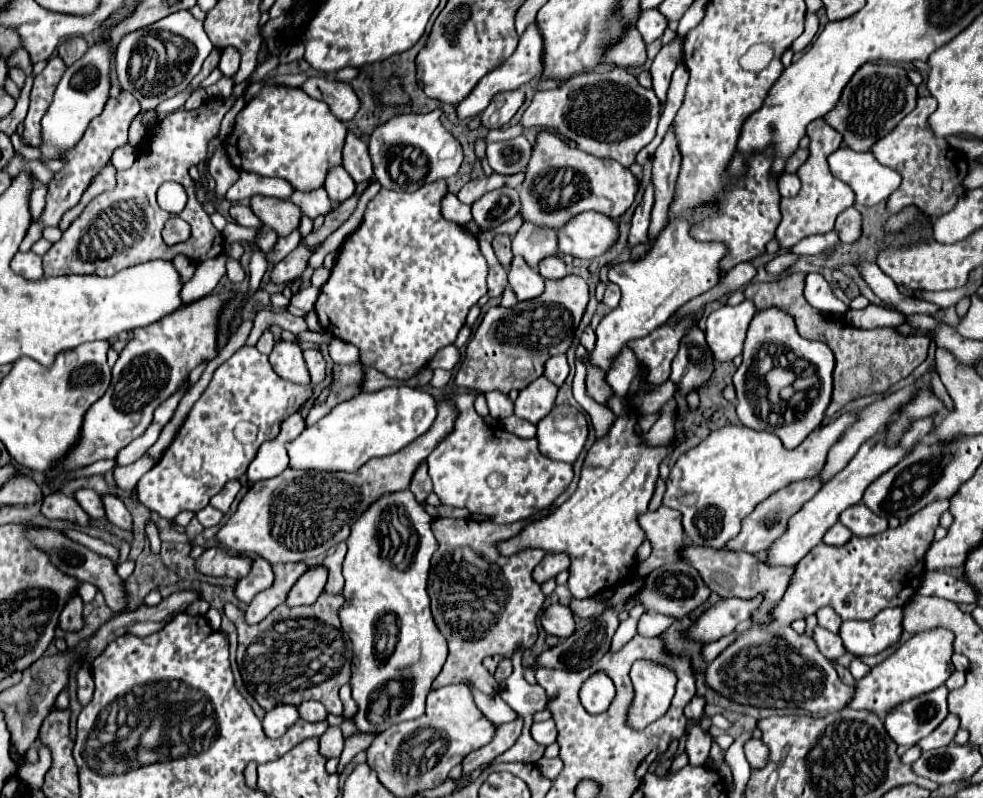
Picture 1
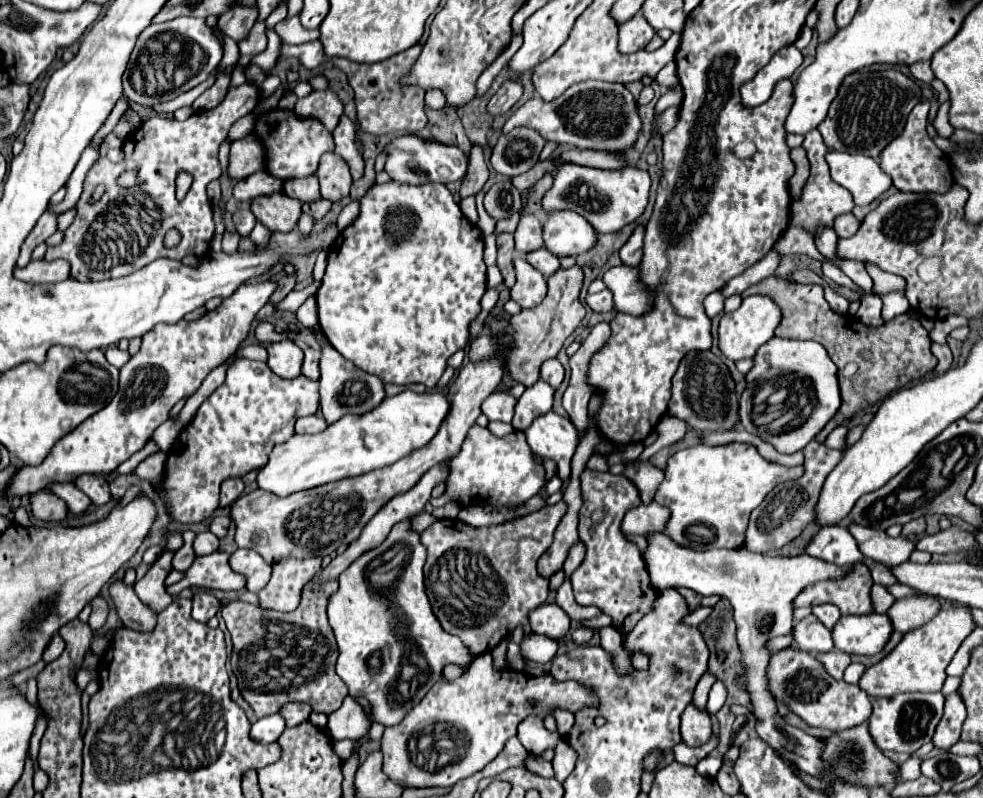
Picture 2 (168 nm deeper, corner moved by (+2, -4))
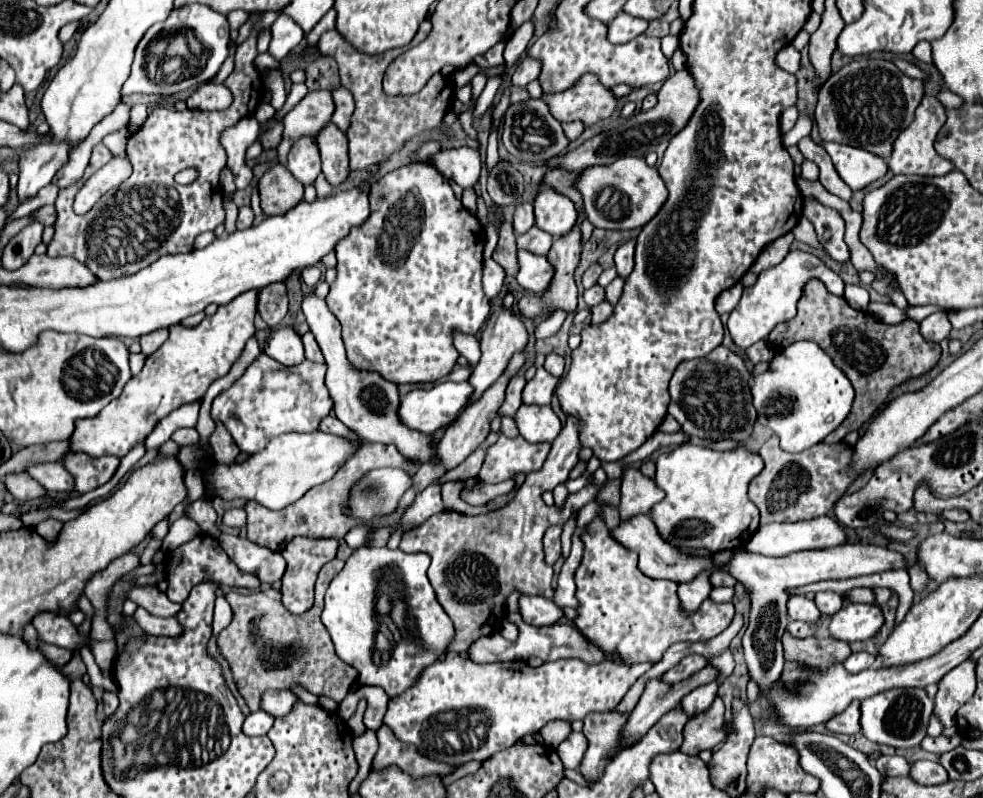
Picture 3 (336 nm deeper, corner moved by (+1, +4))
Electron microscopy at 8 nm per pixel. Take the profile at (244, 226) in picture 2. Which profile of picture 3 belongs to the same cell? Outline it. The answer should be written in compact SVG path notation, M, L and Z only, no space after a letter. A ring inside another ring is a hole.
M241 206L239 208L239 218L237 218L237 230L247 230L253 224L253 210L251 206Z

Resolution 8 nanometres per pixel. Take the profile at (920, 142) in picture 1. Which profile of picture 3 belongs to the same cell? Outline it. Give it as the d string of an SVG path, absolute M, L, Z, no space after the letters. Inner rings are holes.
M923 96L921 104L915 110L915 118L913 122L899 134L899 138L893 144L893 152L887 160L889 168L893 170L893 174L919 174L919 176L945 176L953 170L953 164L949 164L949 160L941 158L935 154L933 142L937 132L941 130L941 126L945 124L945 108L943 104L935 98L935 96Z

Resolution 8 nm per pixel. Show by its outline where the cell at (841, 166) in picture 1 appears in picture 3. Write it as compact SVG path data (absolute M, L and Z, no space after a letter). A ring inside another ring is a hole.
M825 142L823 148L831 156L837 174L853 192L863 190L865 186L887 174L887 162L867 150L837 142Z

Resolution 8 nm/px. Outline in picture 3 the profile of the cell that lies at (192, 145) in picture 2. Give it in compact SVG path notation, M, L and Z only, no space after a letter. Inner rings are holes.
M265 12L257 24L257 30L237 46L235 68L225 80L225 86L233 92L233 104L221 112L189 108L179 112L163 106L155 108L127 142L127 158L133 166L131 176L117 190L107 192L87 214L79 216L73 212L75 194L91 174L113 158L105 144L97 144L93 148L83 178L77 184L59 190L55 200L59 216L55 222L55 236L47 244L49 256L73 256L83 264L89 260L89 270L99 280L111 280L135 274L165 254L191 252L197 234L215 230L223 224L225 210L219 170L225 166L227 158L219 144L219 134L241 118L253 114L263 98L261 74L253 66L257 56L257 34L261 28L269 28L277 16L279 12ZM185 168L195 168L199 176L195 182L181 186L173 180L173 176Z

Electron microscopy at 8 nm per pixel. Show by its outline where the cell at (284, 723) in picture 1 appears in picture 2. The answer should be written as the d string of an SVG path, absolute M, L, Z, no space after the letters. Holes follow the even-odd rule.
M272 714L272 716L264 716L258 722L252 724L250 728L250 738L256 742L276 742L276 738L280 736L280 732L286 728L284 718L280 714Z

